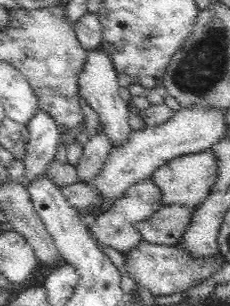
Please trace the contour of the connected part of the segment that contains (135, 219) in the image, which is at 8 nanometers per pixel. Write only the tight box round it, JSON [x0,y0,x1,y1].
[87,179,161,252]

